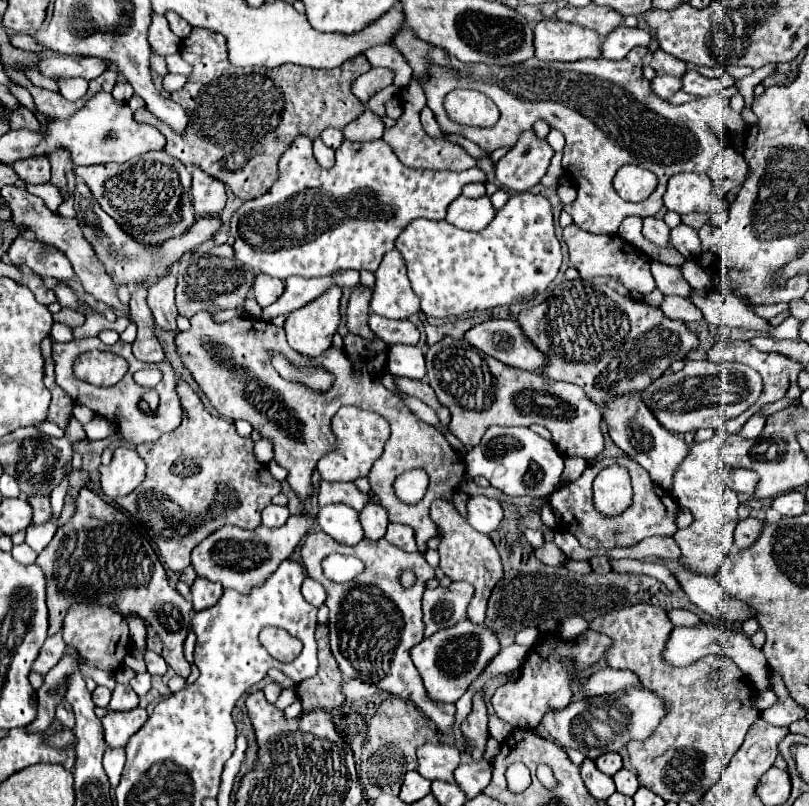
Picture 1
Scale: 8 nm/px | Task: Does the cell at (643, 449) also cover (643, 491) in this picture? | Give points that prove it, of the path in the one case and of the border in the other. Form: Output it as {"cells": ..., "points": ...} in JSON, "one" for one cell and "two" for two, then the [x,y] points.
{"cells":"two","points":[[626,456],[644,467],[650,474],[652,481],[659,486],[661,491]]}

